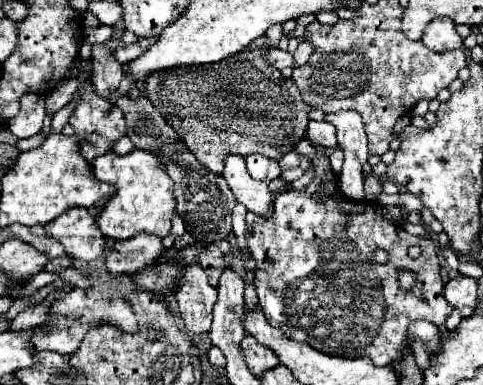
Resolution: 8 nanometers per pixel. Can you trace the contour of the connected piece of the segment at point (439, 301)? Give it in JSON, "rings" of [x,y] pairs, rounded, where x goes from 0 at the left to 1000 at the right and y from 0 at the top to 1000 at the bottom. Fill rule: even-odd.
{"rings":[[[623,364],[615,374],[615,400],[623,405],[636,405],[644,416],[644,426],[652,426],[652,468],[627,488],[627,494],[594,494],[586,504],[573,504],[565,530],[569,530],[569,545],[565,545],[565,561],[561,566],[540,566],[540,561],[528,561],[520,551],[511,551],[511,634],[516,634],[516,649],[524,660],[524,670],[532,675],[532,696],[528,696],[528,753],[532,753],[532,774],[536,774],[536,795],[553,826],[553,836],[578,857],[586,857],[586,868],[594,868],[598,878],[607,883],[619,883],[619,888],[631,888],[640,899],[648,899],[652,909],[665,909],[673,919],[694,919],[694,925],[710,925],[710,930],[764,930],[772,935],[776,951],[805,951],[818,930],[826,930],[830,909],[843,904],[843,888],[839,888],[839,862],[843,862],[843,847],[859,831],[888,831],[896,842],[917,842],[921,826],[938,810],[934,790],[925,790],[921,769],[917,769],[917,727],[913,727],[913,691],[909,691],[909,665],[905,665],[905,639],[896,623],[884,623],[884,618],[863,618],[863,613],[851,613],[843,608],[830,582],[810,582],[810,571],[793,571],[793,561],[785,561],[785,525],[768,525],[768,519],[714,519],[708,525],[694,525],[685,517],[673,522],[660,522],[648,517],[650,509],[673,491],[675,496],[692,494],[696,481],[689,465],[689,447],[681,418],[681,405],[673,395],[660,395],[652,390],[652,379],[640,369],[640,364]],[[727,551],[723,569],[716,571],[712,553]],[[847,639],[867,639],[872,644],[872,665],[867,670],[847,670],[843,665],[843,649]],[[789,644],[805,660],[805,681],[801,686],[785,686],[772,665],[772,655]],[[826,701],[847,701],[859,712],[863,732],[847,748],[847,753],[834,753],[826,743],[826,722],[822,722],[822,706]]]}

